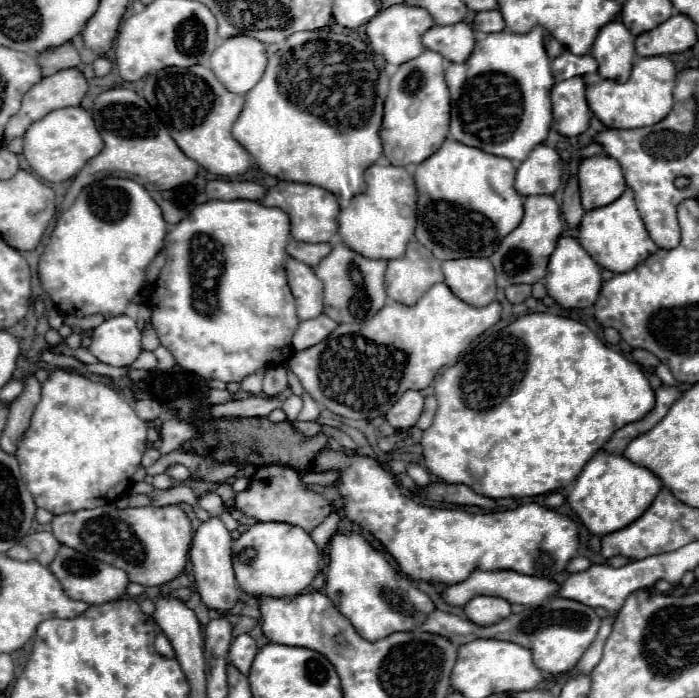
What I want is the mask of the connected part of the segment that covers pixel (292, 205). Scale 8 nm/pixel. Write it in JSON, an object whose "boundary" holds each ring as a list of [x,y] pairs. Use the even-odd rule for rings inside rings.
{"boundary":[[[278,182],[274,188],[270,188],[266,192],[266,196],[262,198],[264,206],[272,206],[272,208],[280,208],[290,216],[292,222],[292,238],[298,242],[310,242],[310,244],[318,244],[318,242],[330,242],[330,238],[336,234],[338,226],[336,226],[336,216],[338,216],[338,198],[318,186],[312,184],[294,184],[294,182]]]}

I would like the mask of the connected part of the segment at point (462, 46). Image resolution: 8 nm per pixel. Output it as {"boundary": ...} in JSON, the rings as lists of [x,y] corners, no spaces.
{"boundary":[[[464,22],[452,26],[434,26],[430,32],[426,32],[422,44],[424,48],[438,52],[448,62],[462,62],[472,54],[474,30]]]}

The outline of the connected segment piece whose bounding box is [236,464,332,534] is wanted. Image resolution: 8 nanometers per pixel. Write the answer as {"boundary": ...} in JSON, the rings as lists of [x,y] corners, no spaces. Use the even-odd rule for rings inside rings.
{"boundary":[[[274,464],[260,466],[254,472],[248,490],[236,494],[236,508],[258,522],[286,522],[286,524],[300,526],[308,534],[316,526],[320,526],[324,518],[332,512],[330,504],[320,494],[308,490],[302,484],[300,474],[296,470],[286,466],[274,466]]]}

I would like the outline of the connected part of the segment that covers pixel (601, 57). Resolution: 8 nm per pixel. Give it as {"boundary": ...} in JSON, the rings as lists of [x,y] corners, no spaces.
{"boundary":[[[610,22],[600,28],[590,52],[598,60],[598,74],[602,78],[626,82],[634,64],[634,36],[622,22]]]}

